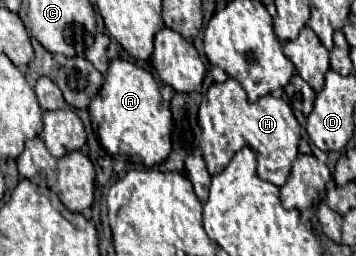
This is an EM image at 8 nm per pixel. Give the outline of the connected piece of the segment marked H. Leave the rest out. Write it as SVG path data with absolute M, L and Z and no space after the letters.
M229 77L225 83L213 83L203 96L198 110L198 124L199 147L211 175L221 173L231 157L247 145L257 155L259 177L277 187L285 185L291 165L299 154L301 125L283 99L265 95L259 101L249 103L243 87Z

